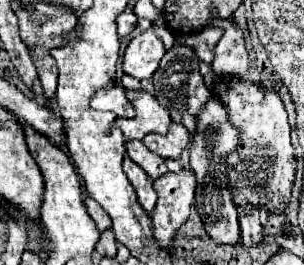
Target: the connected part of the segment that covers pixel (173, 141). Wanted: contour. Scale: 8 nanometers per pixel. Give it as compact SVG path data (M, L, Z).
M171 122L171 128L165 136L161 134L147 134L143 138L143 142L147 144L147 148L155 154L159 154L161 158L179 158L181 152L187 148L189 144L189 130L183 124L175 124Z

